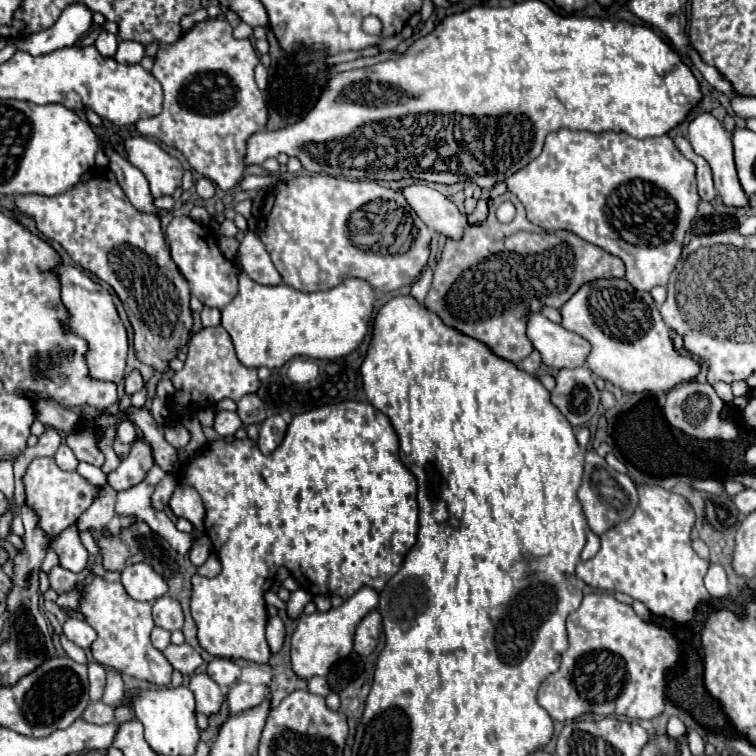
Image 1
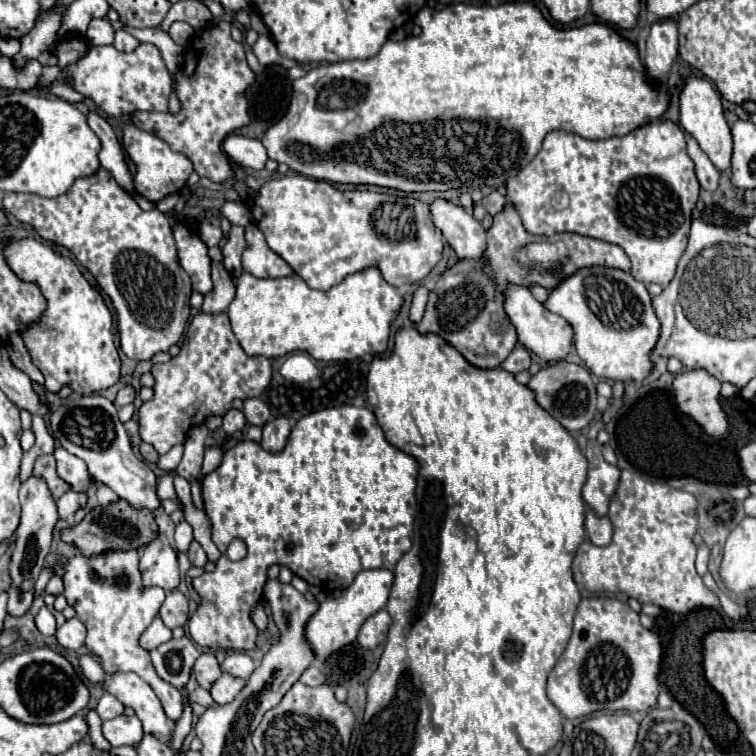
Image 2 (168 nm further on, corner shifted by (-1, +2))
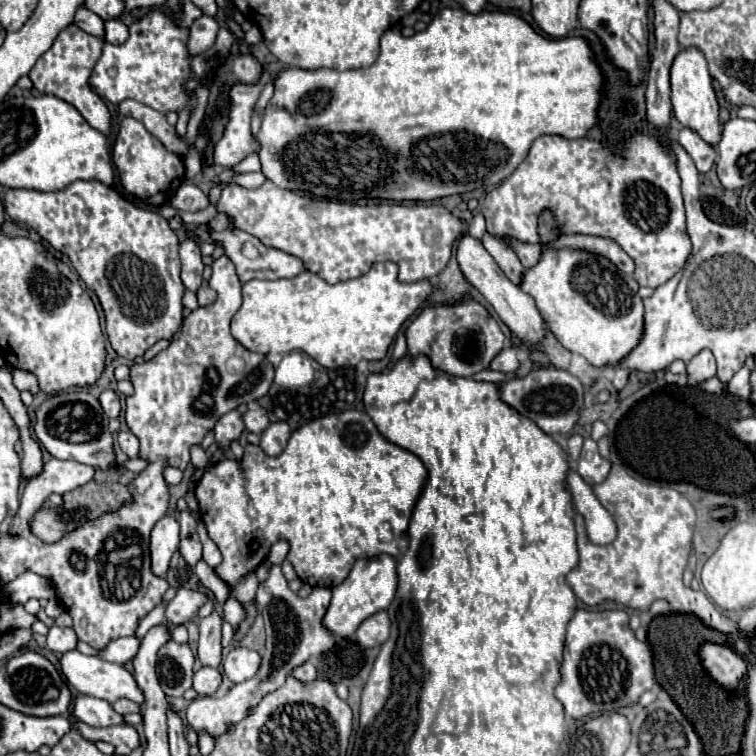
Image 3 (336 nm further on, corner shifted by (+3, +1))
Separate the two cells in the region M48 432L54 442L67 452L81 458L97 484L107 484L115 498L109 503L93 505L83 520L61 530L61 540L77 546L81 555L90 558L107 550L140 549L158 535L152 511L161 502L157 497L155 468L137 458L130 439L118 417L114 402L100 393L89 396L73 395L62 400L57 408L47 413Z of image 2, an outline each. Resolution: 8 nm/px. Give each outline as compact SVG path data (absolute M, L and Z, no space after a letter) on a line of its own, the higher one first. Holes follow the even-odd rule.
M100 393L89 396L73 395L62 400L57 408L47 413L48 432L54 442L67 452L81 458L87 465L91 477L97 484L107 484L115 498L121 498L133 507L157 509L161 502L157 497L155 468L137 458L132 450L130 439L118 417L114 402Z
M113 498L107 504L93 505L91 512L87 512L78 524L61 530L61 540L77 546L81 555L85 555L87 558L107 550L140 549L158 535L158 527L153 515L148 508L133 507L132 503L124 499Z

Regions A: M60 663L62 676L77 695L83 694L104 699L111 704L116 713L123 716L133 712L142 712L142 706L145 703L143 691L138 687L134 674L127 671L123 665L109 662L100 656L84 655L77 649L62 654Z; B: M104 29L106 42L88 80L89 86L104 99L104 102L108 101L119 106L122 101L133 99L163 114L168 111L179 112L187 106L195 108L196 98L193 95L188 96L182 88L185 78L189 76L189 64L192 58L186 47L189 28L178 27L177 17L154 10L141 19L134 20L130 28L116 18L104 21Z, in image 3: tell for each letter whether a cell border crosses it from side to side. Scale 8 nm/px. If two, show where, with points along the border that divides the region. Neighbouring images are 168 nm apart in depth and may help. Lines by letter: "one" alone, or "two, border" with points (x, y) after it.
A: two, border (111, 704), (118, 698), (124, 697), (133, 700), (141, 706)
B: two, border (129, 28), (128, 37), (121, 44), (106, 42)

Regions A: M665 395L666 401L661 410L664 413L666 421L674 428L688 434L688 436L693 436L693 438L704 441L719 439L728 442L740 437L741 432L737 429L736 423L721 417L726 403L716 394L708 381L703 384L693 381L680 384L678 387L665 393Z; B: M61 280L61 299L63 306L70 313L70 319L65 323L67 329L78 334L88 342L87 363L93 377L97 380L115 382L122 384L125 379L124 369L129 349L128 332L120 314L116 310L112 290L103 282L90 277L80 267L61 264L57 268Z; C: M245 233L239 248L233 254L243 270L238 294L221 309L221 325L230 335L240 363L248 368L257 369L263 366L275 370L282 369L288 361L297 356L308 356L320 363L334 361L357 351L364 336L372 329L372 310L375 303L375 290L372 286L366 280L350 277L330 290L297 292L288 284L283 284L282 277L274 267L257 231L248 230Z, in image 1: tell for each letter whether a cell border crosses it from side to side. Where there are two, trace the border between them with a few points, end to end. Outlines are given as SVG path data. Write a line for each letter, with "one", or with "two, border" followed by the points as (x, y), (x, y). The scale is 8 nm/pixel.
A: one
B: one
C: two, border (243, 273), (257, 283), (265, 285), (282, 283)

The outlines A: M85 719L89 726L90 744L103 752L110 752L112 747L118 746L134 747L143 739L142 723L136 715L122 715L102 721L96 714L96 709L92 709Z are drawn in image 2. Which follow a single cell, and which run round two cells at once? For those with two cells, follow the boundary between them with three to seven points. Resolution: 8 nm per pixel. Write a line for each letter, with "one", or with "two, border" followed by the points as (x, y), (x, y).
A: two, border (102, 721), (102, 735), (112, 746)

